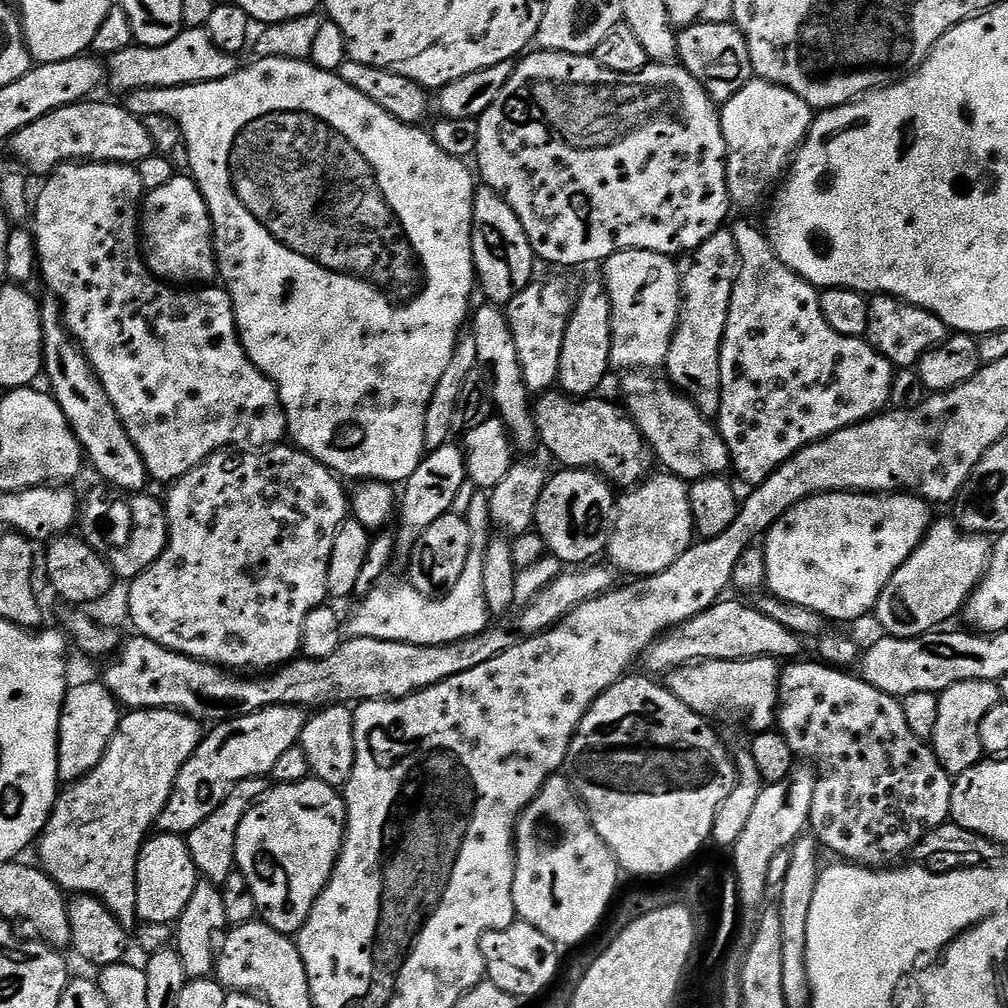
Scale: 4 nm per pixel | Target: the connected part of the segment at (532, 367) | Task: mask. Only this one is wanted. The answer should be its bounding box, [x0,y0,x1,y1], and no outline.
[506,279,570,394]

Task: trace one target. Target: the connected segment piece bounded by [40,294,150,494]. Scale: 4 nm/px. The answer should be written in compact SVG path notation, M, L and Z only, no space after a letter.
M51 294L45 295L45 297L43 297L40 305L40 317L42 318L42 330L44 331L43 375L46 377L46 380L48 376L49 386L47 385L47 387L50 389L53 399L62 408L62 412L66 416L66 422L69 423L69 426L71 426L73 433L80 443L87 463L89 465L92 463L93 470L104 479L101 481L105 485L122 492L131 492L133 494L143 493L147 489L144 487L150 484L146 462L142 458L142 454L138 454L138 450L134 446L130 434L126 434L126 426L122 426L122 422L118 418L118 410L114 410L114 402L110 402L110 394L106 394L106 390L98 378L98 374L84 356L84 351L68 335L62 323L61 313L58 311L56 297Z

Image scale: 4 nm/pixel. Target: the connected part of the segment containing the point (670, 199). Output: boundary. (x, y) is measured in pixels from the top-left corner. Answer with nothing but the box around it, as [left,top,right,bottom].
[474,51,730,268]

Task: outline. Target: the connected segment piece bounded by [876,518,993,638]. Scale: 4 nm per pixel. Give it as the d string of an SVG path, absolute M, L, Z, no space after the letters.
M937 519L924 541L906 558L902 566L886 582L882 594L878 598L876 608L892 608L896 600L904 613L900 616L900 638L914 638L924 632L935 632L947 620L952 620L964 611L964 603L972 596L972 592L980 584L984 572L988 569L988 561L992 558L992 547L985 537L973 536L956 525L955 519Z

